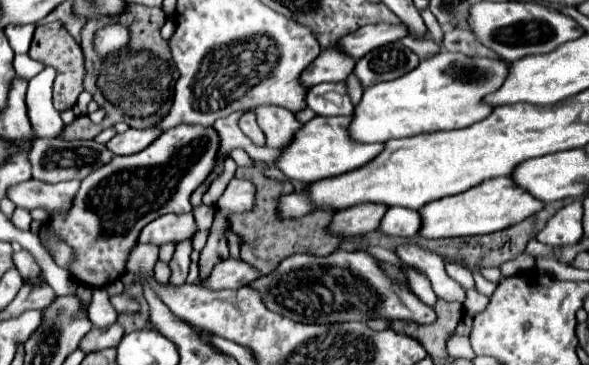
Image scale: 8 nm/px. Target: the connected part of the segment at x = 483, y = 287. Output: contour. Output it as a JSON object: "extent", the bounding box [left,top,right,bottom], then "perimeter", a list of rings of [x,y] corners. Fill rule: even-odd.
{"extent":[474,273,496,295],"perimeter":[[[474,273],[474,279],[476,279],[476,289],[480,291],[480,293],[484,293],[484,295],[492,295],[492,291],[496,289],[496,283],[492,283],[492,281],[488,281],[488,279],[484,279],[480,273]]]}

